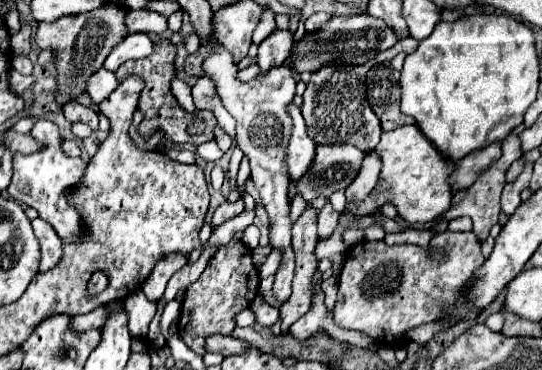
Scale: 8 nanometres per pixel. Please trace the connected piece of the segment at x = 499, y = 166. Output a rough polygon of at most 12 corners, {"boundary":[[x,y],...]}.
{"boundary":[[519,137],[503,141],[503,155],[469,187],[445,217],[471,217],[483,243],[499,219],[507,167],[523,153]]}

